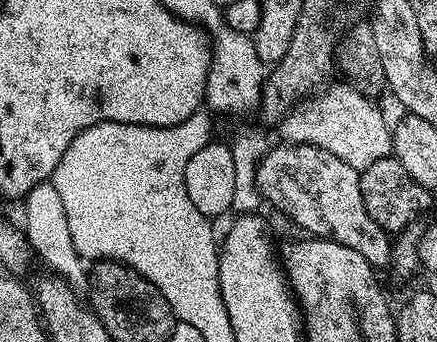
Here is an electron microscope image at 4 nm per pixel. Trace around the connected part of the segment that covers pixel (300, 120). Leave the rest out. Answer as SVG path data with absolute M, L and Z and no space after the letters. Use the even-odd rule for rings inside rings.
M331 83L322 91L302 100L282 121L277 129L284 142L292 145L316 145L321 151L329 151L329 155L337 155L337 159L349 163L349 167L365 170L373 167L377 159L392 156L392 126L387 125L381 110L375 106L372 98L359 92L354 85Z

